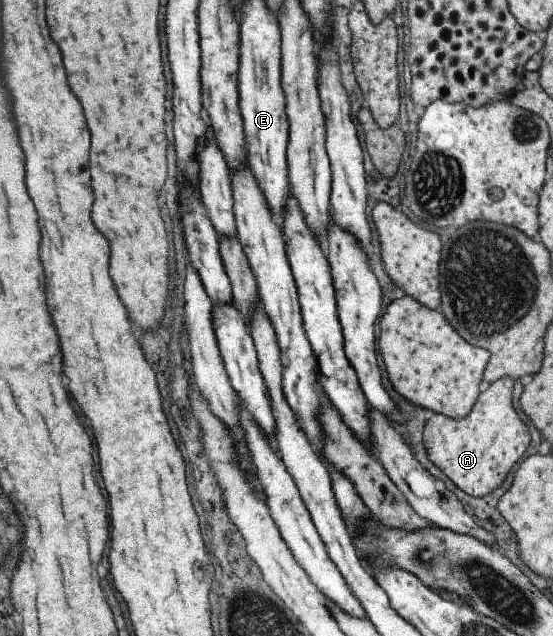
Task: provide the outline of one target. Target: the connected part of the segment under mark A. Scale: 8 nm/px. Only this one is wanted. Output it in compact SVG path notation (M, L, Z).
M507 376L495 380L477 396L464 418L451 419L434 413L422 429L427 459L471 498L482 498L491 493L529 445L526 425L521 423L511 404L512 383Z

